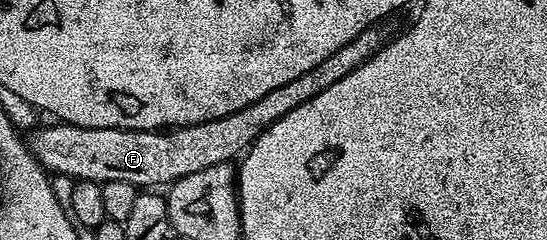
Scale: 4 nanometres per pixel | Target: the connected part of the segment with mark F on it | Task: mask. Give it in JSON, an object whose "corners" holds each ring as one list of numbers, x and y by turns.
{"corners":[[383,26,366,28,357,34,357,38,353,38,353,42,341,46,337,54,329,54,321,66,313,66,313,70,301,74,301,78,293,78,293,82,285,82,285,86,277,86,277,90,269,90,265,98,225,118,184,128,149,132,138,132,132,128,86,128,76,124,51,122,48,128,39,126,30,133,29,147,35,155,35,161,46,168,48,173,69,176,74,181,95,180,98,184,129,182,140,190,151,190,159,186,155,184,170,186,189,174,197,174,201,170,209,170,209,166,226,164,242,157,251,143,267,131,269,126,273,126,273,122,285,118,289,110,297,110,297,106,309,102,309,98,321,94,321,90,333,86,333,82,341,82,345,74,357,70,357,66,380,52,387,45,388,39,389,33]]}

